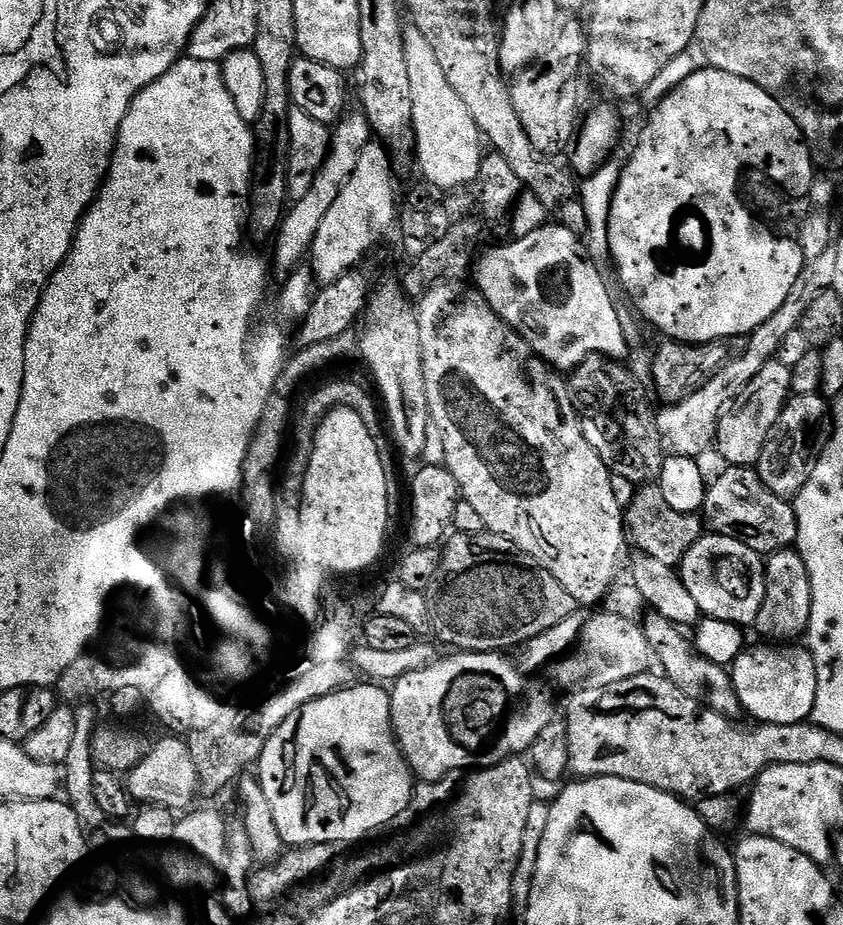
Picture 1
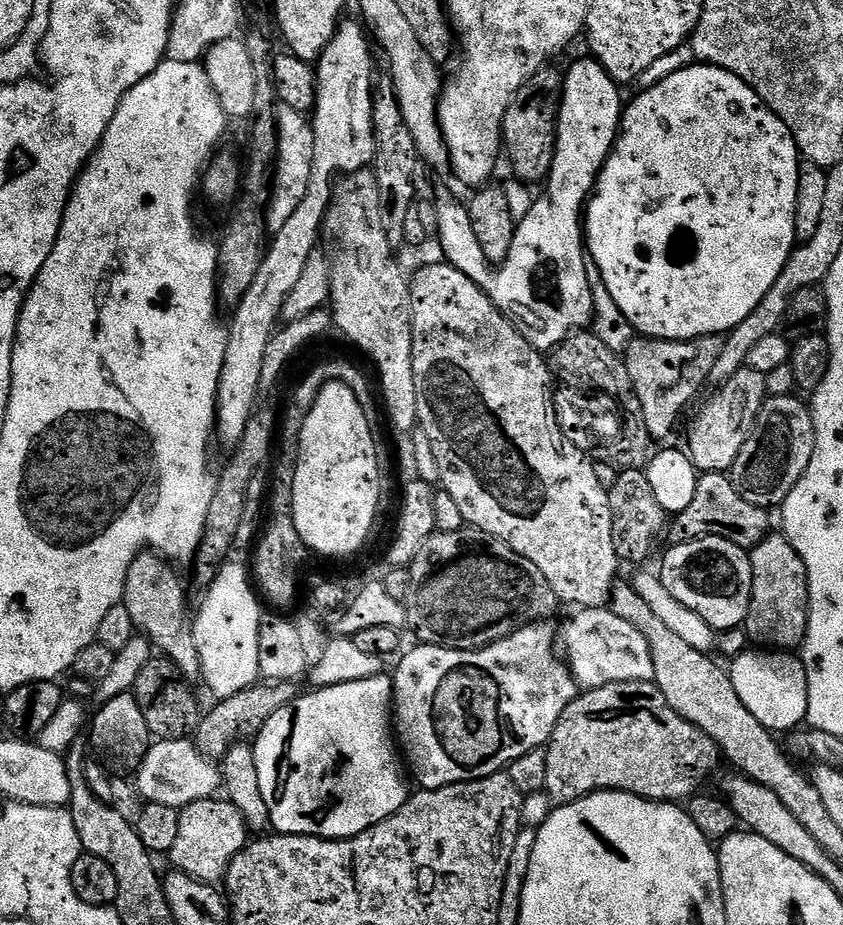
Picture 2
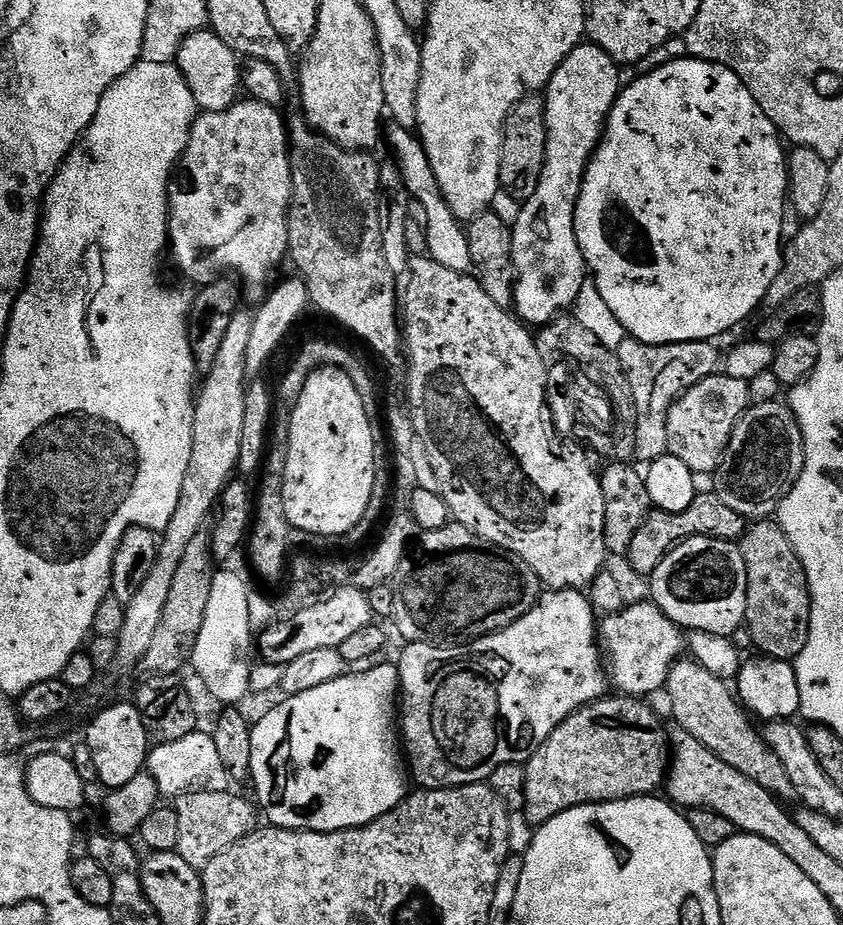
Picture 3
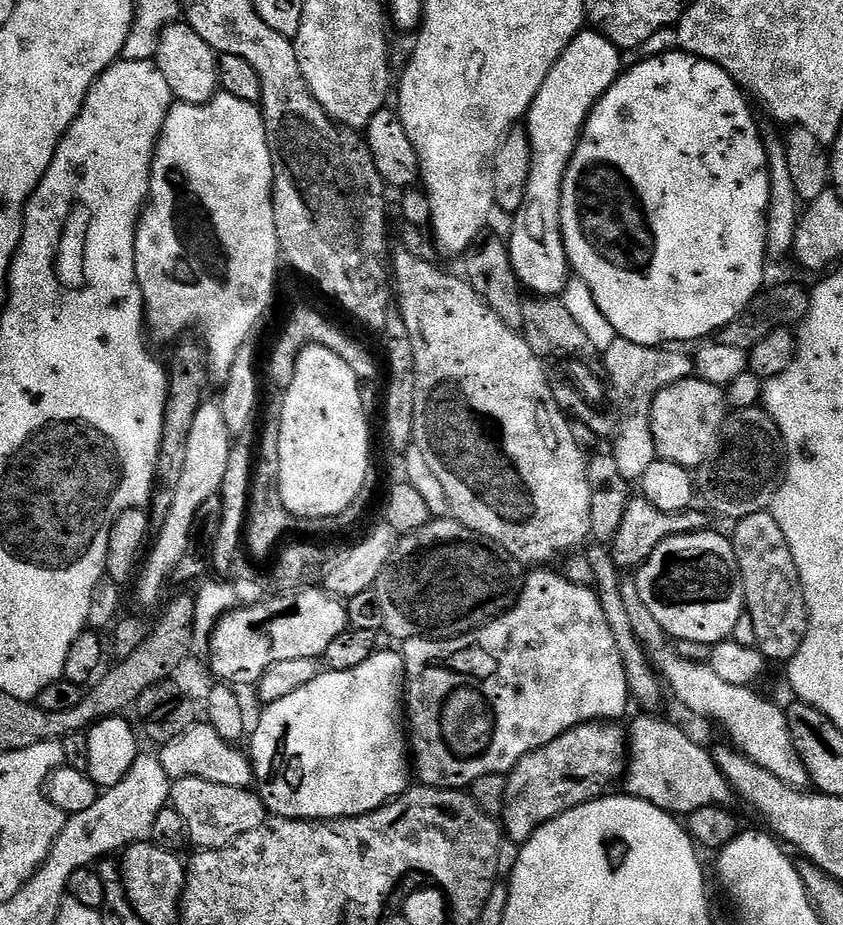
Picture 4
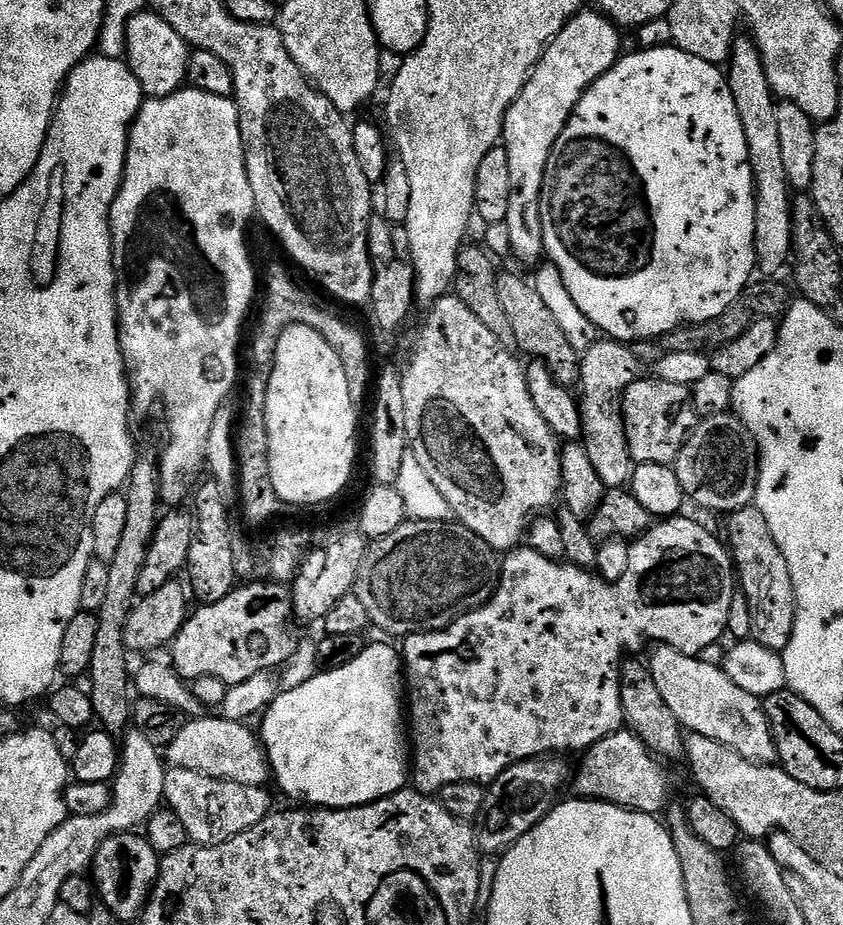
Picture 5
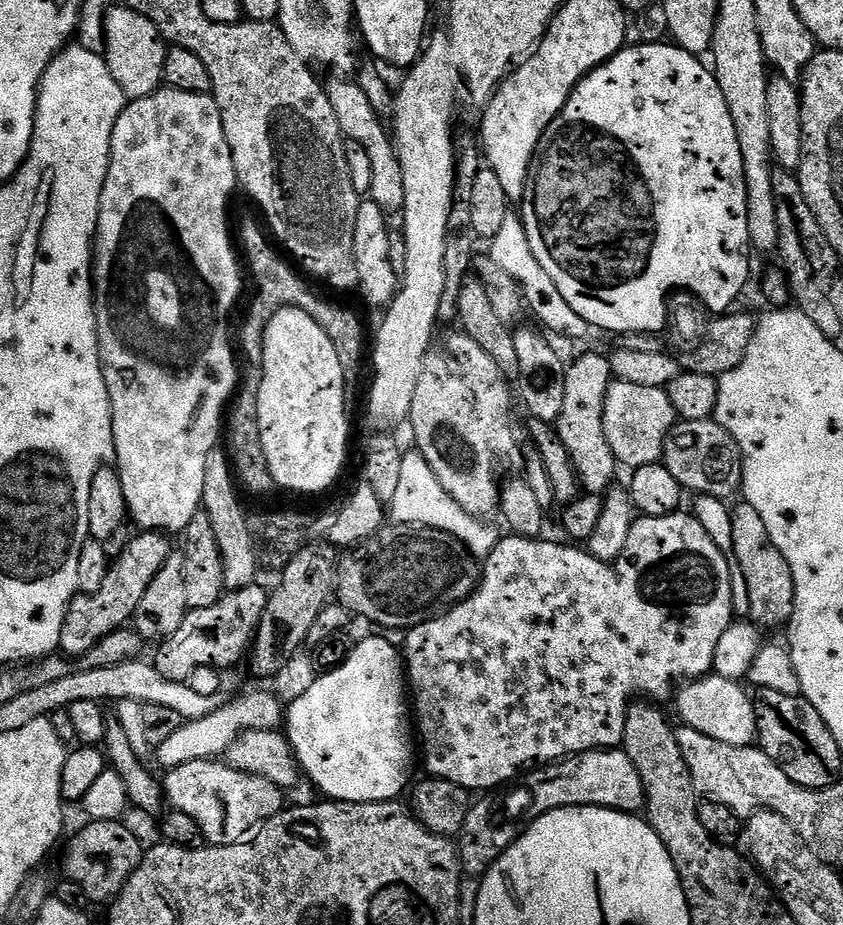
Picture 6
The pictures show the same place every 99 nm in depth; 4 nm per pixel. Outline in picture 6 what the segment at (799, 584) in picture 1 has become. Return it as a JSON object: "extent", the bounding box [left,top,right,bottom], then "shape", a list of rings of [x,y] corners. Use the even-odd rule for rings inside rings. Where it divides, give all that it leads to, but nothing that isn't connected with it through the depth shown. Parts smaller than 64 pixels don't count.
{"extent":[731,502,794,630],"shape":[[[746,502],[731,509],[733,520],[733,548],[731,559],[741,568],[746,588],[743,595],[748,597],[750,620],[760,630],[780,628],[792,619],[794,610],[794,574],[790,574],[790,562],[782,558],[782,550],[774,546],[770,538],[770,530],[766,530],[766,522],[762,522],[762,514],[754,510]]]}

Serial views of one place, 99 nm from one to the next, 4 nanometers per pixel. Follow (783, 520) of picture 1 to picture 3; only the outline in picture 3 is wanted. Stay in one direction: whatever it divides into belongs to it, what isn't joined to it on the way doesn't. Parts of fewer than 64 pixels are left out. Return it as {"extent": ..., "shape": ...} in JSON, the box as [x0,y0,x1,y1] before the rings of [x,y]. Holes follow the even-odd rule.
{"extent":[626,491,746,578],"shape":[[[701,491],[694,498],[694,502],[690,502],[690,506],[686,506],[686,510],[681,512],[653,510],[649,512],[648,517],[644,519],[642,526],[638,526],[638,530],[630,542],[626,563],[638,575],[648,578],[651,577],[654,570],[658,570],[662,558],[666,558],[666,554],[673,552],[684,540],[695,536],[709,536],[715,540],[736,542],[744,535],[745,531],[746,518],[742,514],[738,514],[738,510],[726,506],[726,502],[722,502],[722,498],[717,496],[715,491]]]}

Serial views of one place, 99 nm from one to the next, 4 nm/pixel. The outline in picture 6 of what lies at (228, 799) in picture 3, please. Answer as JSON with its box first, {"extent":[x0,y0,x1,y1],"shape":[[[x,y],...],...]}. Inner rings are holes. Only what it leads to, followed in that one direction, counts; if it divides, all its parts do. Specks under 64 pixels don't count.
{"extent":[162,759,285,846],"shape":[[[215,759],[186,762],[165,776],[168,777],[163,777],[162,787],[167,803],[177,812],[190,814],[190,818],[202,826],[204,839],[212,846],[241,843],[249,834],[279,816],[285,807],[285,793],[274,786],[274,782],[249,772],[240,772]]]}

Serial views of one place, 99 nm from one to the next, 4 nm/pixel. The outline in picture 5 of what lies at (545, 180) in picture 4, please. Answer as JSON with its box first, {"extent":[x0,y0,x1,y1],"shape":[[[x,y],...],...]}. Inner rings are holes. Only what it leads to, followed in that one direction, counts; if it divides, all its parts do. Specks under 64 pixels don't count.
{"extent":[502,10,621,264],"shape":[[[581,10],[569,18],[564,29],[550,42],[526,86],[510,106],[504,119],[502,147],[510,158],[510,210],[506,223],[510,230],[511,255],[532,264],[545,255],[540,217],[540,195],[552,148],[568,119],[574,114],[582,94],[621,57],[621,33],[603,12]]]}

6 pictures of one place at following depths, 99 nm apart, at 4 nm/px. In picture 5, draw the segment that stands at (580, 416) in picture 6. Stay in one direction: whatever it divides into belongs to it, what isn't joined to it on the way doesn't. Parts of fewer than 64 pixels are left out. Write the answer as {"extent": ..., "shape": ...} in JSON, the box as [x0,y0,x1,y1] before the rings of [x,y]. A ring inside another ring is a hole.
{"extent":[578,338,642,489],"shape":[[[600,338],[591,349],[583,353],[580,361],[578,403],[583,428],[582,443],[605,489],[625,487],[631,481],[634,467],[624,429],[624,392],[641,379],[642,372],[639,358],[628,348],[631,347],[627,343]]]}

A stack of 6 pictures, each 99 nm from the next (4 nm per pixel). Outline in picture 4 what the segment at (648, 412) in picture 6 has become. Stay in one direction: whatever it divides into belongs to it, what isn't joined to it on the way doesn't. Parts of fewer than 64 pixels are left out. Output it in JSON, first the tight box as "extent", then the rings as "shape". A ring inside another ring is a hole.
{"extent":[650,378,726,470],"shape":[[[689,378],[663,388],[652,399],[650,410],[650,426],[657,457],[689,470],[699,469],[713,455],[721,439],[725,419],[726,392],[721,385]]]}

